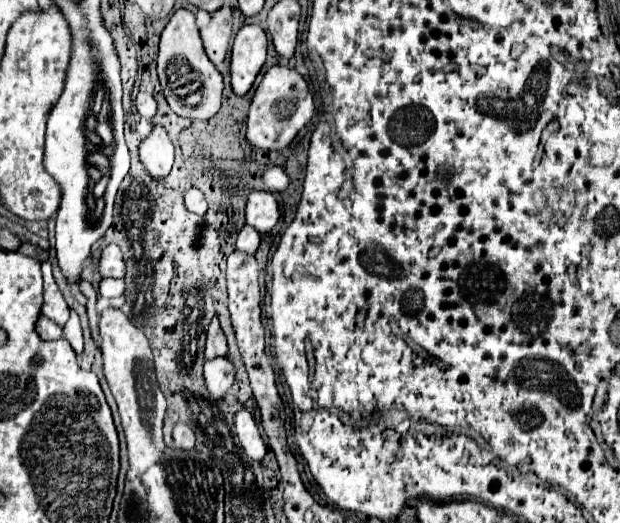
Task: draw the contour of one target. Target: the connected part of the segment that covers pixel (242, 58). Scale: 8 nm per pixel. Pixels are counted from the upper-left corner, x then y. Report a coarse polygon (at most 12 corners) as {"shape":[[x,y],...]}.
{"shape":[[261,26],[233,42],[231,86],[245,96],[267,58]]}

